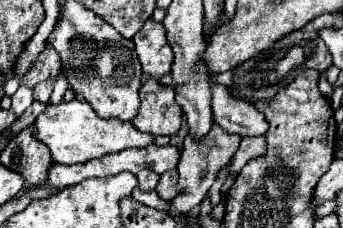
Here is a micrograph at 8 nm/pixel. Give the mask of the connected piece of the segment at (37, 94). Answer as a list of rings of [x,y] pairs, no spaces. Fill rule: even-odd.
[[[50,79],[38,83],[38,85],[34,87],[34,99],[36,99],[36,101],[42,101],[42,103],[48,103],[52,89],[54,89],[54,83],[50,83]]]

